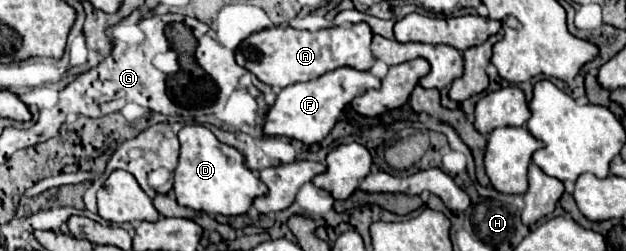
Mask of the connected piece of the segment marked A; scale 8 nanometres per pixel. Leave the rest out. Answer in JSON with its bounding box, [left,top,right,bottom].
[235,22,375,88]

